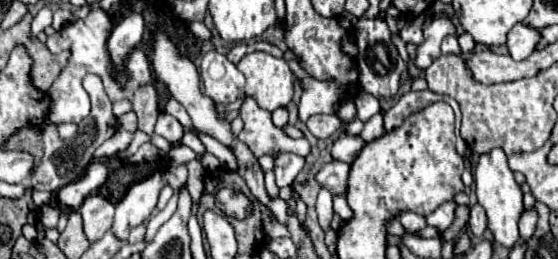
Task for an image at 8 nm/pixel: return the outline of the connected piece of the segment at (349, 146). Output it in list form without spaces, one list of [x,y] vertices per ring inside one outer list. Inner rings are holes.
[[[343,131],[337,141],[333,143],[333,149],[331,149],[331,155],[333,159],[337,161],[345,161],[345,163],[353,163],[353,159],[357,157],[357,153],[363,149],[365,141],[359,137],[359,135],[351,135],[347,131]]]

